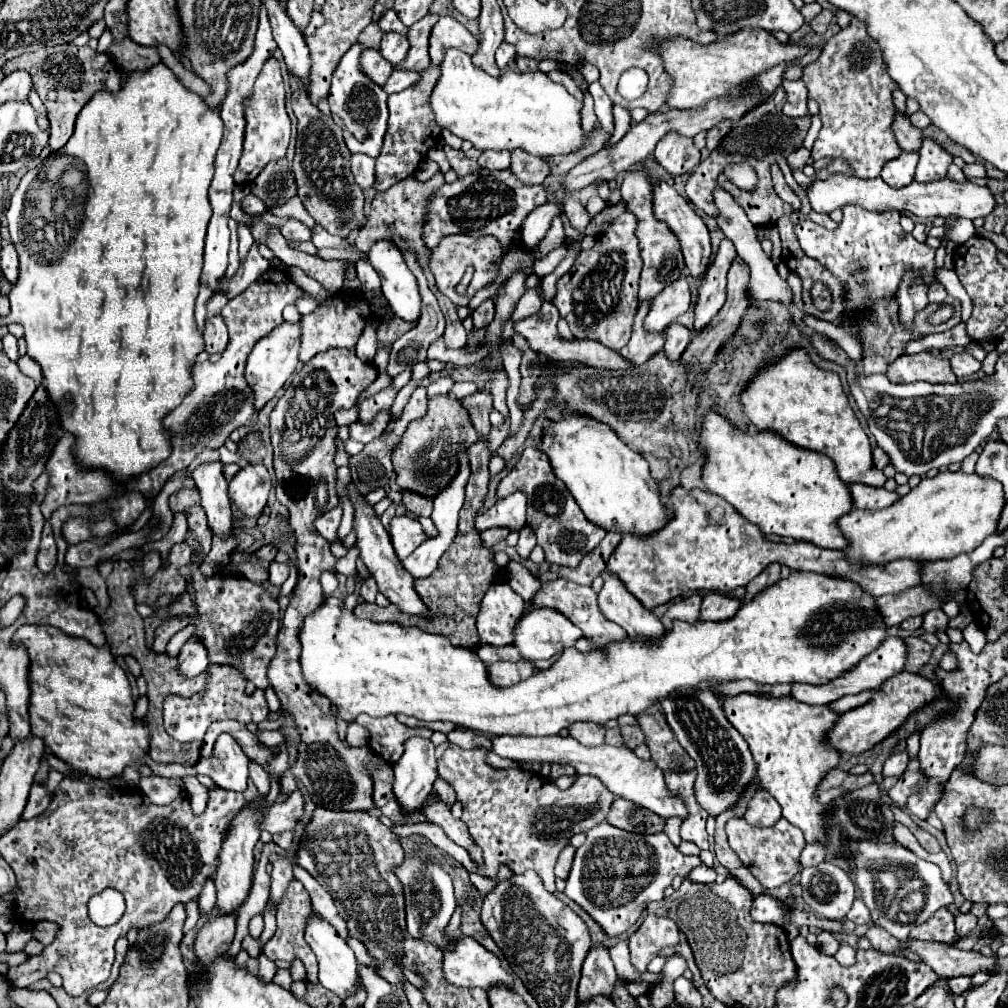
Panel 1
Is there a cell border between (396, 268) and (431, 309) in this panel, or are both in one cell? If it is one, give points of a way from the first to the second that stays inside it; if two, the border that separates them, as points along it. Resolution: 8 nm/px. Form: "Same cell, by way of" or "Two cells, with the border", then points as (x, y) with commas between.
Two cells, with the border (396, 243), (400, 246), (409, 269), (416, 276), (422, 297), (423, 314), (421, 321), (413, 324)

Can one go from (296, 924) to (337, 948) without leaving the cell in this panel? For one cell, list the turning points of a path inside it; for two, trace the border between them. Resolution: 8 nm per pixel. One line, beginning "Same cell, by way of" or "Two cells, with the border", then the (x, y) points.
Two cells, with the border (313, 913), (309, 917), (305, 939), (317, 958), (319, 985)

